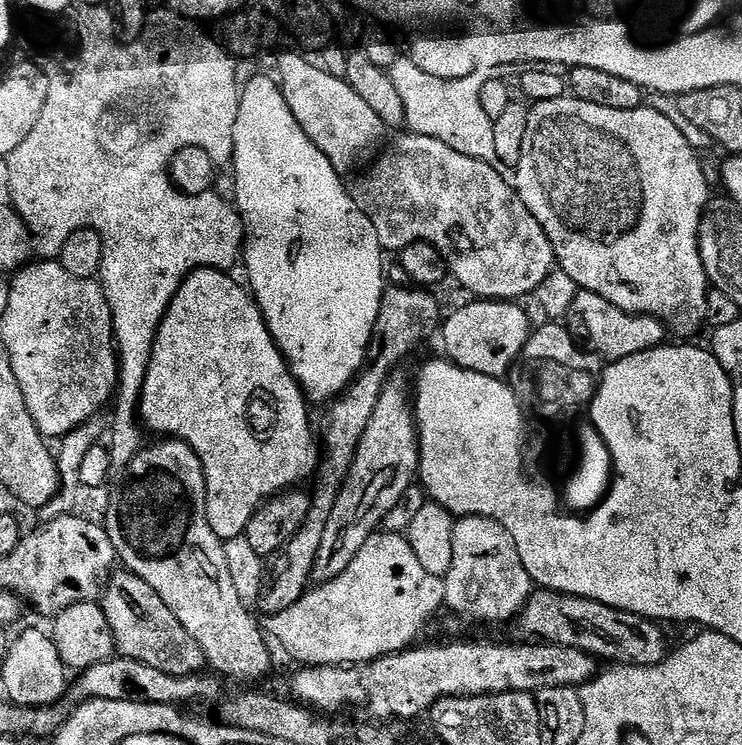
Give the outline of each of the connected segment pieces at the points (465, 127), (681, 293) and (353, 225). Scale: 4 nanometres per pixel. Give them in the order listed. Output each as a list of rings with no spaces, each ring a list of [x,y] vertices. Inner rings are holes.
[[[397,58],[390,69],[390,75],[399,97],[402,98],[405,111],[404,123],[409,133],[426,138],[438,138],[438,142],[446,142],[446,146],[450,146],[450,150],[454,150],[458,154],[466,154],[466,158],[478,158],[482,162],[496,166],[500,164],[500,159],[498,153],[494,151],[494,126],[492,120],[482,110],[479,98],[479,91],[482,90],[480,80],[488,82],[488,76],[492,76],[492,72],[487,72],[485,68],[477,71],[480,76],[470,74],[466,78],[447,80],[438,78],[434,74],[426,74],[426,70],[419,68],[410,58]]]
[[[571,94],[554,98],[553,101],[533,103],[528,109],[526,138],[522,138],[522,158],[514,169],[516,175],[514,187],[522,198],[526,210],[530,210],[534,218],[538,218],[538,226],[542,226],[552,247],[552,253],[556,255],[559,271],[570,274],[577,289],[598,294],[606,298],[606,302],[618,306],[618,310],[626,310],[632,316],[652,316],[655,320],[660,320],[671,335],[673,332],[676,336],[692,336],[706,324],[710,285],[700,257],[700,224],[709,211],[710,195],[708,196],[708,176],[704,173],[691,142],[684,137],[685,129],[675,119],[673,120],[649,106],[634,110],[612,110],[609,107],[580,101]]]
[[[257,74],[254,78],[250,78],[250,82],[246,82],[240,88],[240,105],[238,106],[238,122],[234,122],[234,154],[232,155],[232,159],[230,161],[230,169],[232,168],[232,172],[236,175],[236,200],[234,199],[234,207],[237,212],[240,214],[240,221],[244,223],[244,247],[242,249],[242,268],[244,264],[244,268],[248,271],[248,280],[246,279],[247,287],[250,289],[252,298],[255,300],[257,306],[260,307],[260,312],[264,315],[264,321],[266,322],[266,326],[270,330],[270,334],[274,338],[274,342],[278,346],[278,350],[284,356],[284,361],[288,364],[288,369],[292,372],[292,377],[300,384],[301,388],[304,390],[304,395],[307,397],[309,401],[315,402],[315,400],[324,400],[323,402],[331,402],[336,399],[337,396],[340,395],[341,392],[344,391],[345,388],[348,387],[349,384],[352,383],[354,377],[356,377],[360,368],[364,364],[364,351],[368,348],[368,343],[370,342],[370,338],[374,334],[374,322],[378,318],[378,310],[380,309],[380,300],[385,294],[386,291],[386,283],[384,284],[384,256],[386,256],[385,249],[381,248],[380,243],[378,242],[378,234],[374,230],[374,226],[370,222],[370,218],[360,207],[358,206],[358,202],[354,202],[354,198],[352,197],[352,193],[350,191],[349,185],[344,185],[345,182],[342,179],[342,176],[335,172],[334,166],[330,164],[330,159],[326,158],[325,154],[323,154],[322,150],[318,148],[307,137],[306,131],[302,130],[302,126],[298,124],[296,118],[294,118],[294,114],[291,113],[289,106],[286,104],[286,98],[283,97],[283,94],[280,92],[280,85],[277,83],[275,79],[270,75],[264,76],[264,74]]]

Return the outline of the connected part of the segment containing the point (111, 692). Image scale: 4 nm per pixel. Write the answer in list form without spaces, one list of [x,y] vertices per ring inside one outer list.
[[[119,654],[113,655],[111,660],[98,662],[98,666],[90,666],[79,673],[80,676],[70,688],[73,701],[83,702],[85,700],[105,700],[106,702],[158,702],[159,704],[175,704],[177,706],[188,706],[184,704],[208,704],[211,700],[219,701],[221,677],[216,674],[197,674],[194,676],[171,676],[162,674],[162,670],[154,670],[154,666],[146,666],[146,662],[134,662],[134,658],[126,658]]]

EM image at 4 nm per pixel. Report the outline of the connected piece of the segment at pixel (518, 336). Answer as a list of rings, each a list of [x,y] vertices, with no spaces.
[[[479,298],[471,302],[473,304],[462,305],[449,320],[447,317],[443,321],[443,355],[460,368],[497,378],[507,377],[512,371],[513,364],[520,359],[528,341],[530,335],[528,316],[516,302]]]

